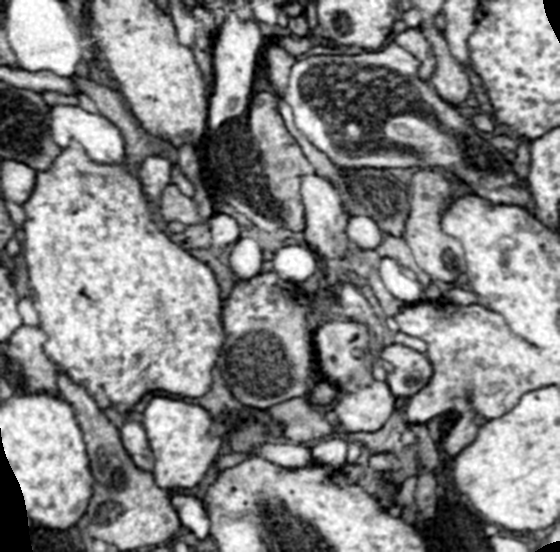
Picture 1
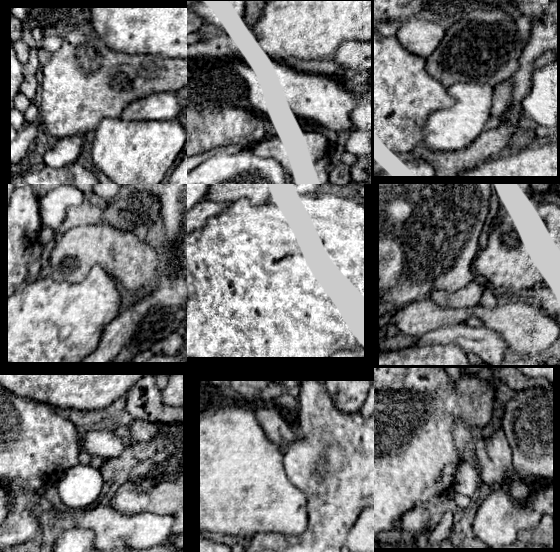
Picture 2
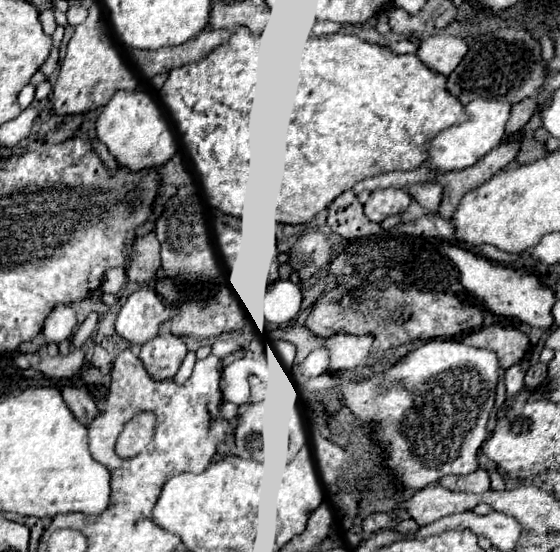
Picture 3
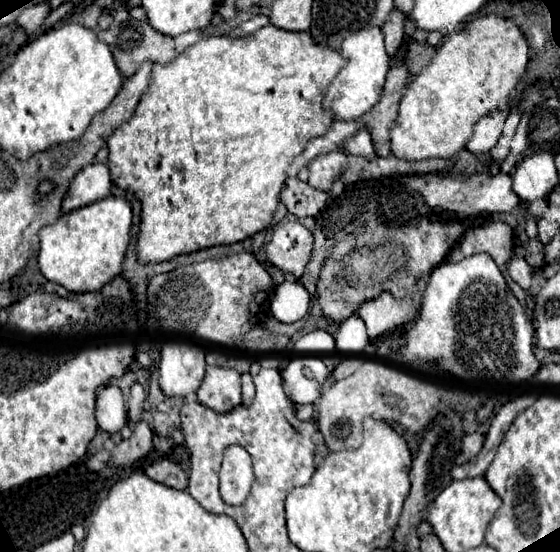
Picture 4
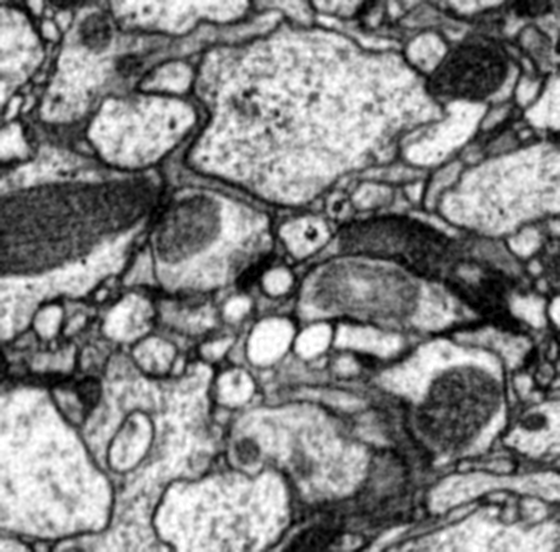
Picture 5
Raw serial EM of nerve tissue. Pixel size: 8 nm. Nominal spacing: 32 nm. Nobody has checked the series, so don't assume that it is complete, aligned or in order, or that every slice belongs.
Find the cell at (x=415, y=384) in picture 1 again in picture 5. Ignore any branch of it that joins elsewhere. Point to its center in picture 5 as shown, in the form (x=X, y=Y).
(x=155, y=354)

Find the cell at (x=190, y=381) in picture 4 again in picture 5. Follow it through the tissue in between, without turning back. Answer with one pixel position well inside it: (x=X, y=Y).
(x=133, y=318)

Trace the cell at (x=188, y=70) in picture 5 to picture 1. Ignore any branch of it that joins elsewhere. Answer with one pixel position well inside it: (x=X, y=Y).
(x=135, y=439)

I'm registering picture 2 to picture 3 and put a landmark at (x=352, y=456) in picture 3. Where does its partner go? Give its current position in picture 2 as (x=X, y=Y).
(x=167, y=257)

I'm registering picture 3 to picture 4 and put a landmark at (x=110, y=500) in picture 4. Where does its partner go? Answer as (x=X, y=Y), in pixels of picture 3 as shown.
(x=15, y=398)

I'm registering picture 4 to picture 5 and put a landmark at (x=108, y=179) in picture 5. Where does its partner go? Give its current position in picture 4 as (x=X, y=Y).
(x=83, y=304)

